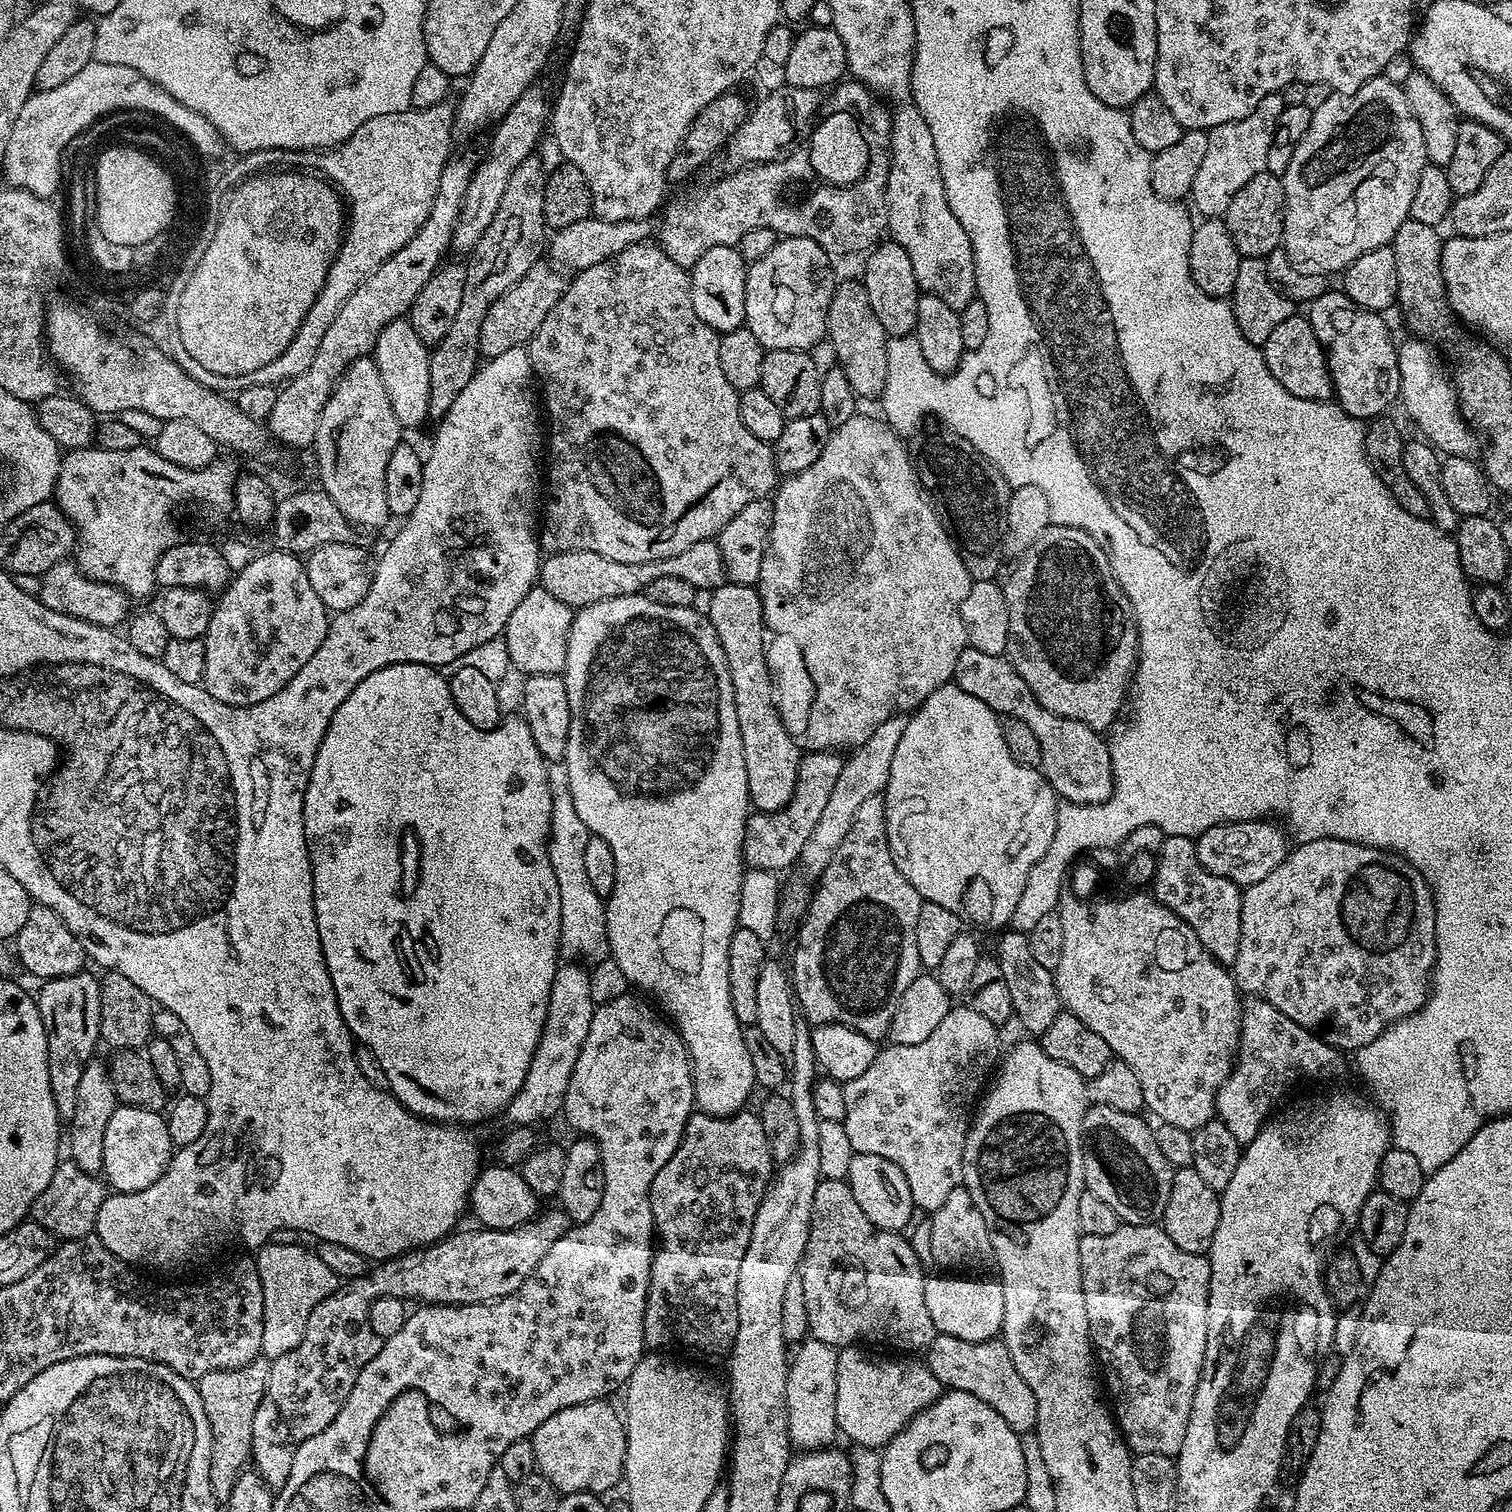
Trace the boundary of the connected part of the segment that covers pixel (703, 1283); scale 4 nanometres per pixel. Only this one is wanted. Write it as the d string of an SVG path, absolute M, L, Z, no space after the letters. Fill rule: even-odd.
M741 1110L732 1116L710 1116L706 1112L693 1111L678 1150L674 1150L670 1162L666 1162L666 1166L662 1166L662 1170L654 1174L654 1182L650 1186L648 1197L652 1207L652 1217L656 1223L655 1239L658 1243L655 1245L652 1257L648 1305L644 1315L644 1343L649 1349L681 1348L684 1352L697 1352L700 1356L727 1357L734 1346L734 1338L738 1334L738 1270L742 1270L742 1258L746 1254L746 1246L750 1246L756 1211L768 1192L768 1185L774 1179L774 1161L770 1154L770 1146L766 1142L766 1130L762 1130L759 1115L755 1111L748 1111Z

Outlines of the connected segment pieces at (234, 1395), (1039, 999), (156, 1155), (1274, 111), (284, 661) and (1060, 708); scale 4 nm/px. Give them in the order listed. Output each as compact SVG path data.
M257 1358L241 1368L208 1373L198 1380L202 1406L206 1410L206 1418L212 1431L210 1490L217 1502L226 1502L230 1498L234 1482L238 1482L238 1478L246 1470L246 1465L251 1461L254 1410L258 1410L258 1402L262 1402L262 1394L266 1390L268 1366L267 1359Z
M1004 930L999 933L1000 941L996 944L994 955L1002 966L1002 974L1006 977L1006 987L1010 990L1010 1002L1012 1003L1012 1015L1026 1026L1029 1034L1039 1034L1058 1018L1062 1011L1060 995L1056 989L1056 977L1053 972L1046 970L1034 959L1030 951L1030 942L1027 932Z
M118 1106L114 1114L110 1114L110 1123L106 1126L106 1138L102 1142L103 1179L111 1187L113 1184L116 1192L146 1190L146 1186L158 1182L160 1175L167 1170L173 1151L168 1122L161 1113Z
M1279 92L1266 94L1246 118L1238 118L1234 122L1226 122L1217 128L1207 129L1208 141L1206 154L1202 158L1202 166L1194 178L1190 204L1204 218L1223 217L1226 206L1254 174L1265 171L1266 157L1270 154L1270 142L1274 138L1274 126L1278 126L1278 114L1282 114L1284 103Z
M271 550L253 555L246 570L235 573L229 580L227 588L219 593L215 601L210 626L206 630L203 642L206 646L206 674L202 686L218 702L226 702L235 708L249 708L258 702L266 702L306 662L310 662L314 650L322 646L322 638L328 633L330 613L322 606L322 598L310 586L310 578L305 561L297 553Z
M1052 524L1015 564L1016 569L1002 584L1006 610L1010 614L1008 642L1012 665L1046 710L1062 718L1074 718L1097 730L1111 729L1117 723L1116 715L1123 708L1125 711L1130 696L1140 637L1136 634L1129 602L1112 573L1107 551L1082 530Z

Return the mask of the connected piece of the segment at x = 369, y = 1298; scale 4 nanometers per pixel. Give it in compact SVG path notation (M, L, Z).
M553 1206L549 1212L541 1211L539 1214L527 1220L525 1224L521 1224L518 1228L485 1228L481 1227L480 1232L460 1232L453 1231L444 1237L443 1240L437 1240L435 1244L425 1244L423 1248L413 1248L410 1252L405 1252L402 1256L393 1256L390 1260L377 1263L375 1266L369 1267L363 1276L355 1276L354 1279L341 1283L328 1296L328 1324L356 1324L356 1320L368 1320L368 1311L372 1303L380 1296L398 1296L405 1301L420 1300L416 1302L431 1302L433 1304L489 1304L492 1300L501 1300L510 1294L514 1294L514 1290L518 1290L522 1286L522 1282L526 1282L526 1278L530 1278L530 1274L534 1274L534 1270L538 1266L538 1262L542 1262L542 1258L546 1258L546 1250L550 1250L550 1246L561 1243L564 1235L568 1233L570 1221L564 1209L559 1206Z

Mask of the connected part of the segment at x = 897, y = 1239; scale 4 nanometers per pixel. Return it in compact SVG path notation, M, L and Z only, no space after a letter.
M821 1179L814 1190L812 1221L802 1267L798 1272L802 1278L802 1290L806 1290L806 1314L811 1339L821 1340L837 1349L864 1342L860 1340L869 1340L872 1344L893 1344L900 1354L920 1354L928 1349L938 1333L934 1318L930 1318L930 1310L926 1310L926 1271L920 1265L915 1250L904 1238L899 1232L876 1228L874 1222L862 1214L858 1202L854 1202L854 1194L847 1182Z

